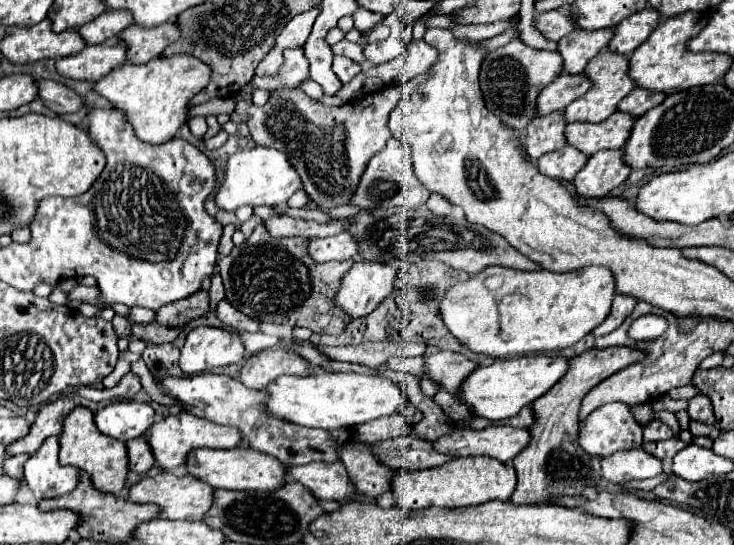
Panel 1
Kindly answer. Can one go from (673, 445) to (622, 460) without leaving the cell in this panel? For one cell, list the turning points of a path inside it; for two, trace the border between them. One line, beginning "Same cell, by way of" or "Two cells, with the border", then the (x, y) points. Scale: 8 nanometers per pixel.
Two cells, with the border (642, 448), (647, 453), (650, 453), (651, 455), (657, 457), (657, 459), (660, 459), (662, 462), (664, 462), (666, 466)

